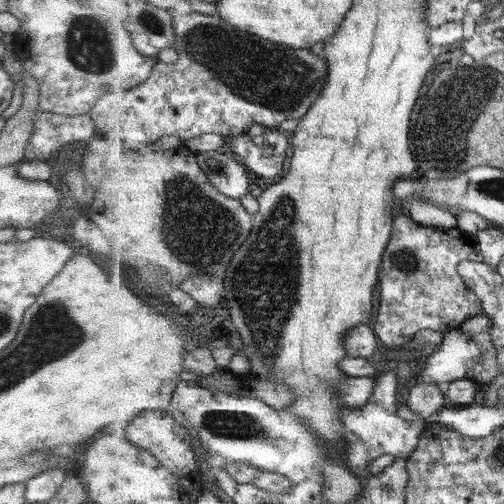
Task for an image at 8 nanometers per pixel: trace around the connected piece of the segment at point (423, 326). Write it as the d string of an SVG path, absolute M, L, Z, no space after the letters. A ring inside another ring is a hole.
M406 211L395 218L395 232L383 253L379 270L380 308L372 327L383 345L405 348L419 330L445 333L484 315L482 300L458 271L462 260L484 262L475 234L461 232L457 227L429 227L406 215Z

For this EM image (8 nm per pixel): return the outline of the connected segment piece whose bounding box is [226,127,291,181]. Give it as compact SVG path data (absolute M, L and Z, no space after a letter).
M266 127L263 136L266 141L259 146L249 134L241 136L228 136L226 141L234 152L243 158L243 162L252 174L257 174L259 179L271 180L275 176L279 176L285 170L285 160L287 160L287 152L291 148L290 137L291 132L278 130L277 127Z

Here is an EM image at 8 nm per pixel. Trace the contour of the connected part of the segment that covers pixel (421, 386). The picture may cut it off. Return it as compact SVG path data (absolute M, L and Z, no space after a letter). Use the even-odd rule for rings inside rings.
M422 381L409 389L407 406L426 420L445 408L445 387Z

